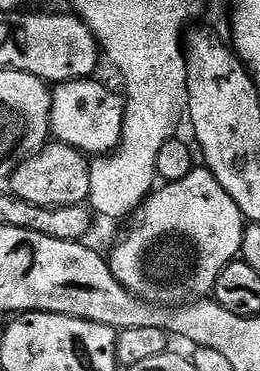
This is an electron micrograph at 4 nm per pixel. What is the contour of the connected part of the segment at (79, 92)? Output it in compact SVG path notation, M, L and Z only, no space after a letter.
M91 77L88 79L69 79L67 83L59 83L51 90L50 97L52 103L52 113L50 114L50 133L57 142L74 147L77 151L81 151L87 157L101 157L108 155L116 150L122 140L122 130L124 129L124 121L126 120L126 99L121 94L117 95L110 87L105 87L102 83L97 83L97 78Z

